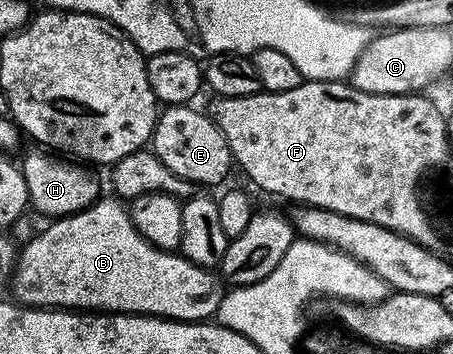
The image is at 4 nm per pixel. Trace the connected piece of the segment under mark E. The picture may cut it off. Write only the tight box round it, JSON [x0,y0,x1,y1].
[152,105,235,189]

